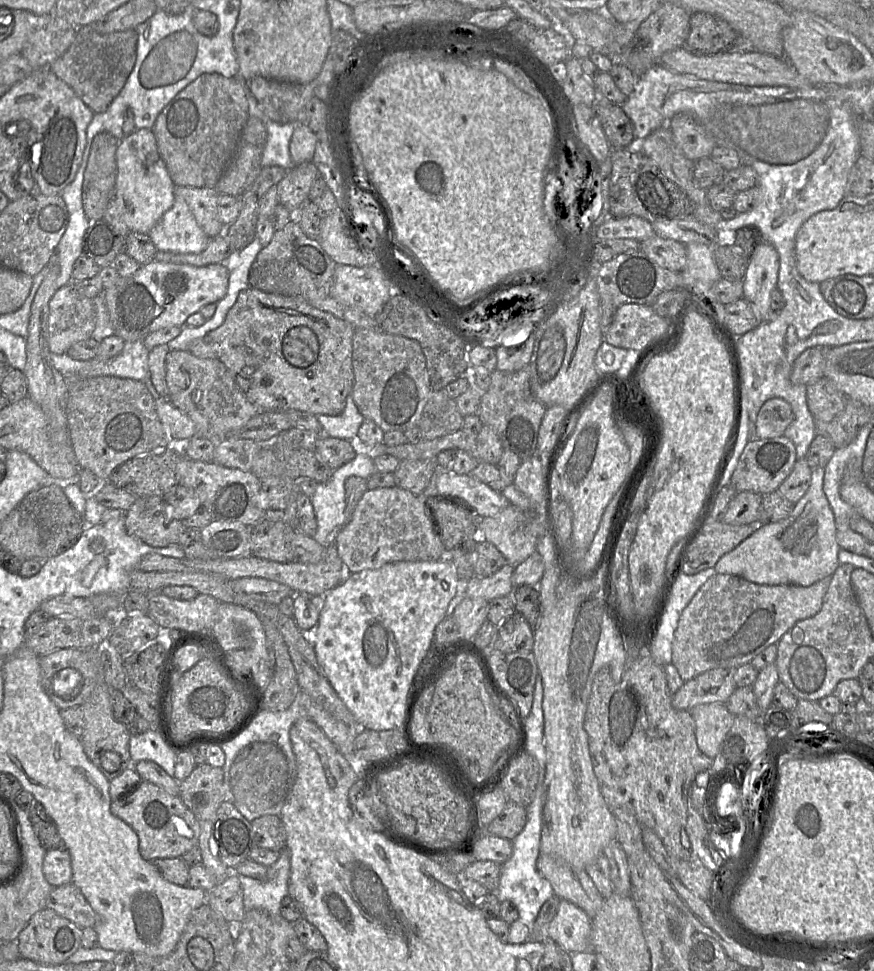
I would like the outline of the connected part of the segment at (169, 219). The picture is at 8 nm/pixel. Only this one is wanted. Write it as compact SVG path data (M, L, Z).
M175 197L173 206L152 228L149 236L158 251L172 253L199 254L210 240L181 197Z

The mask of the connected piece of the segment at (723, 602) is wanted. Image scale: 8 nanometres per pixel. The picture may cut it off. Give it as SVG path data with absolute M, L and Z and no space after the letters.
M715 574L682 611L674 632L671 664L684 682L717 668L738 668L780 638L796 622L816 615L831 582L825 577L808 586L762 585L730 574Z

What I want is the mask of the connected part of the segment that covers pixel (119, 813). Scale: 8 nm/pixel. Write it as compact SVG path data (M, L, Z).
M140 781L132 787L122 797L123 800L111 802L110 811L135 831L139 839L139 852L144 860L150 862L155 859L181 857L198 846L199 820L179 796L172 796L148 781Z

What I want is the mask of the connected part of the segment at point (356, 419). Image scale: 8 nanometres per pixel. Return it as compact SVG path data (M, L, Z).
M352 394L348 395L345 409L341 414L337 416L317 415L323 435L356 442L358 430L364 419Z

